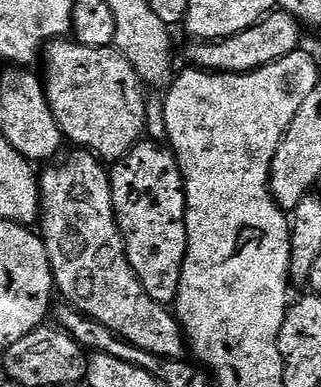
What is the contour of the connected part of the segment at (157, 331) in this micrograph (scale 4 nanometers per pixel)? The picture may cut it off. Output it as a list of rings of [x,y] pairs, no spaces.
[[[74,150],[67,160],[61,160],[51,163],[47,167],[51,168],[40,176],[40,235],[48,250],[57,295],[62,295],[69,307],[100,322],[100,326],[108,326],[108,330],[132,346],[148,350],[148,354],[160,356],[163,360],[183,359],[188,345],[177,315],[167,305],[156,303],[146,294],[126,257],[126,242],[118,229],[112,206],[107,165],[94,153],[85,150]]]

